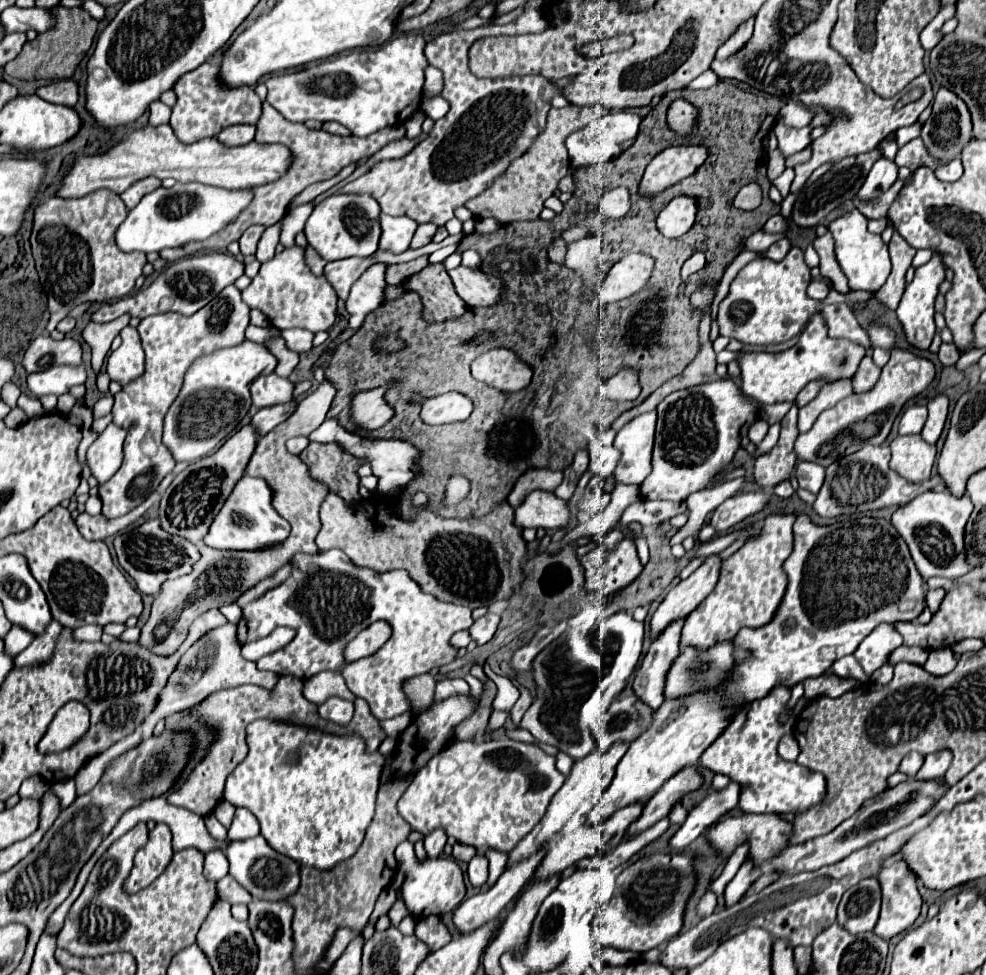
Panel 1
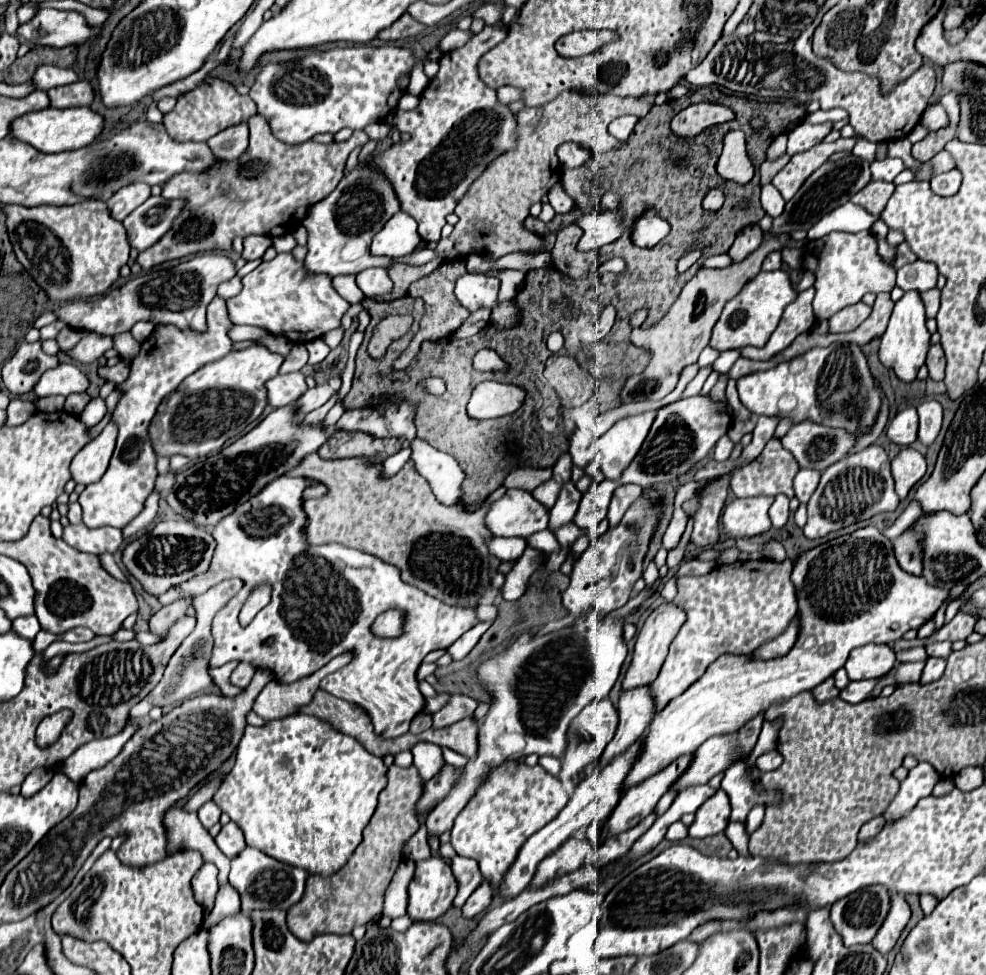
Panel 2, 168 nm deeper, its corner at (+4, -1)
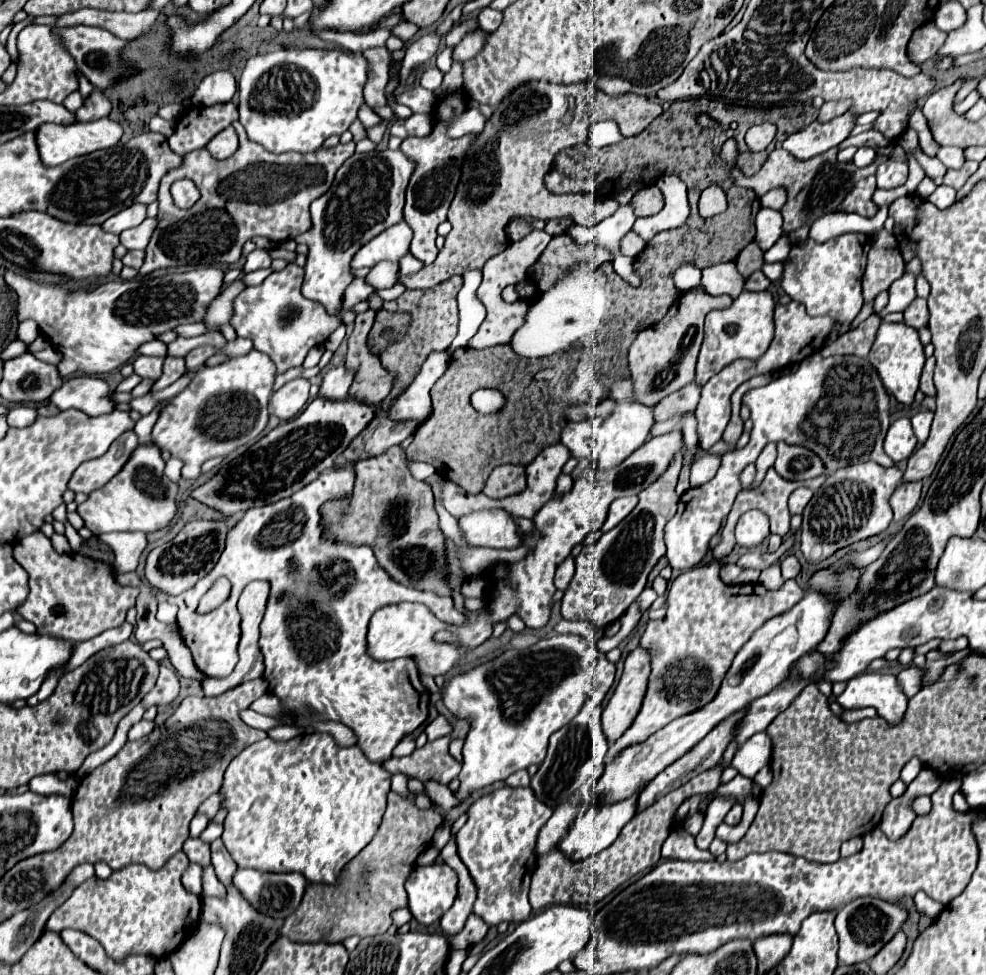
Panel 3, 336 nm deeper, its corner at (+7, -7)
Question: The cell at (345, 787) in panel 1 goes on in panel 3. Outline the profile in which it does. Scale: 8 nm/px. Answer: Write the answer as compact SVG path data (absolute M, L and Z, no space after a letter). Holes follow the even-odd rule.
M313 733L313 735L303 735L303 737L295 737L291 741L273 741L273 739L263 739L259 743L253 743L251 747L247 747L245 751L241 751L227 767L225 771L225 781L221 787L221 795L225 797L223 807L229 809L227 817L225 817L225 831L223 831L223 843L227 847L227 851L231 853L231 857L235 859L235 863L239 867L251 867L251 869L259 869L259 871L269 871L269 873L303 873L307 881L311 883L323 883L323 885L333 885L337 881L339 871L363 849L367 847L367 843L371 841L371 837L377 833L379 825L381 825L381 817L385 813L385 801L387 801L387 793L391 787L391 773L387 769L383 769L383 765L377 761L369 761L365 757L363 751L359 751L357 745L353 747L337 747L337 743L333 741L331 735L327 733Z

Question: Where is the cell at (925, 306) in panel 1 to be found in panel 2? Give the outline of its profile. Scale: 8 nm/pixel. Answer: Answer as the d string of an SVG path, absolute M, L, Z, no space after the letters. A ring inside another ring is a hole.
M906 291L904 297L896 303L888 329L882 335L880 343L880 361L884 367L892 367L896 375L902 381L914 381L918 369L926 361L926 353L930 349L930 331L926 329L926 315L924 315L924 303L918 291Z

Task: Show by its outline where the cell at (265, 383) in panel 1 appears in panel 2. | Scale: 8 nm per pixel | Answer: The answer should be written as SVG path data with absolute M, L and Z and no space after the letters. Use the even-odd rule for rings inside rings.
M288 373L276 375L270 381L266 381L266 389L268 389L268 405L286 407L294 403L308 387L304 383L302 373Z

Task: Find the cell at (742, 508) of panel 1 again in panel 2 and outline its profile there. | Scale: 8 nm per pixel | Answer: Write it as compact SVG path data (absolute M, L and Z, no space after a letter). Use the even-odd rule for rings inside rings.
M748 497L726 503L722 515L722 527L728 537L752 537L770 529L768 509L772 497Z

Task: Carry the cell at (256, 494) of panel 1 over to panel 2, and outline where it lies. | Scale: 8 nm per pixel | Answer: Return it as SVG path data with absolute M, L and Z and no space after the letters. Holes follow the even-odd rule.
M278 477L270 481L264 489L260 489L254 497L250 497L246 503L238 505L232 515L224 517L212 531L212 537L216 541L214 557L210 563L210 573L204 573L188 583L182 585L182 591L172 587L164 595L158 597L160 603L170 603L178 597L184 597L188 593L201 595L208 589L225 579L238 578L244 581L242 591L230 599L230 603L220 609L212 621L212 633L214 633L214 649L212 649L212 667L220 667L232 659L240 661L254 661L266 669L270 669L278 681L292 683L298 681L314 671L318 667L326 665L334 655L340 655L344 651L356 651L356 657L352 663L348 663L344 669L336 671L334 675L328 675L320 687L324 687L328 693L338 695L340 699L354 701L362 705L372 719L372 725L376 733L386 733L386 737L398 737L408 731L410 721L414 715L418 715L424 709L424 697L420 689L416 689L418 679L416 671L424 657L440 647L450 647L462 633L466 633L470 627L478 623L474 609L464 607L452 607L436 597L426 595L424 591L404 583L400 579L400 571L394 565L388 565L380 561L374 555L362 553L358 549L348 549L342 545L320 545L314 547L308 545L306 537L302 535L302 527L306 523L306 513L302 509L302 489L306 487L306 481L300 477ZM256 583L268 583L272 587L272 601L256 615L250 625L242 627L238 621L240 609L254 591ZM390 609L400 609L404 613L404 625L400 637L374 637L372 623L378 615ZM268 637L274 637L274 645L264 645Z

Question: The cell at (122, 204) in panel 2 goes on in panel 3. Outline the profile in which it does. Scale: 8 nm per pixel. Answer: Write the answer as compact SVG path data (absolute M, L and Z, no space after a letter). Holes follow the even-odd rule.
M131 205L127 211L117 213L111 219L107 219L101 227L103 227L103 231L121 235L121 231L137 227L143 219L145 219L145 205Z

